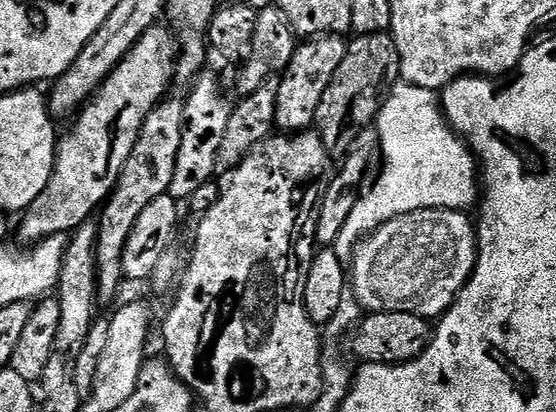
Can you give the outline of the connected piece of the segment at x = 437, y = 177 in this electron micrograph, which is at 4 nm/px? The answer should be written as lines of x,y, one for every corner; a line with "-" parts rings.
407,83
393,85
392,92
383,98
374,128
380,135
382,164
376,180
367,186
364,196
358,199
358,207
350,211
350,219
346,219
346,227
342,227
336,240
335,251
339,257
345,259
351,258
361,238
398,215
406,215
419,209
468,211
471,210
472,204
472,208
477,204
482,193
478,184
478,162
472,150
457,137
444,120
441,102
433,90

